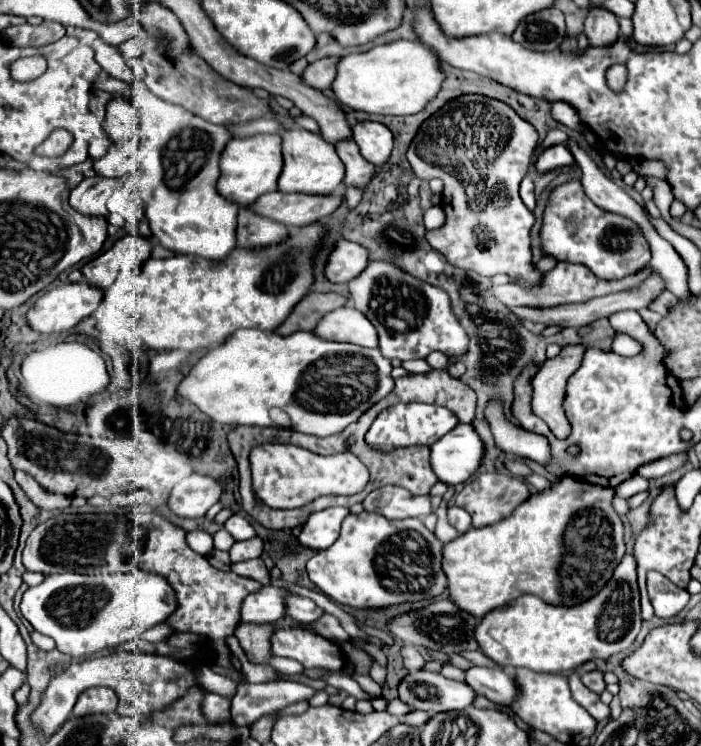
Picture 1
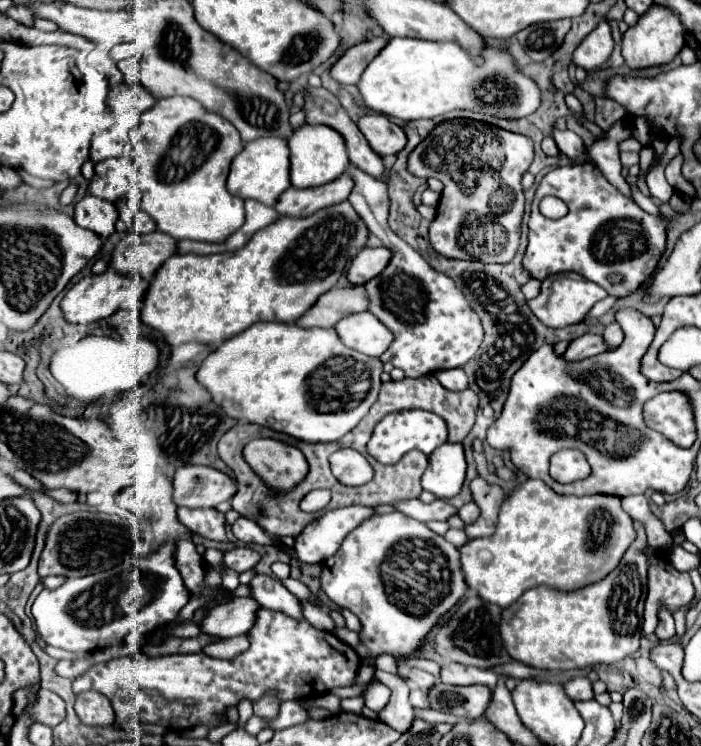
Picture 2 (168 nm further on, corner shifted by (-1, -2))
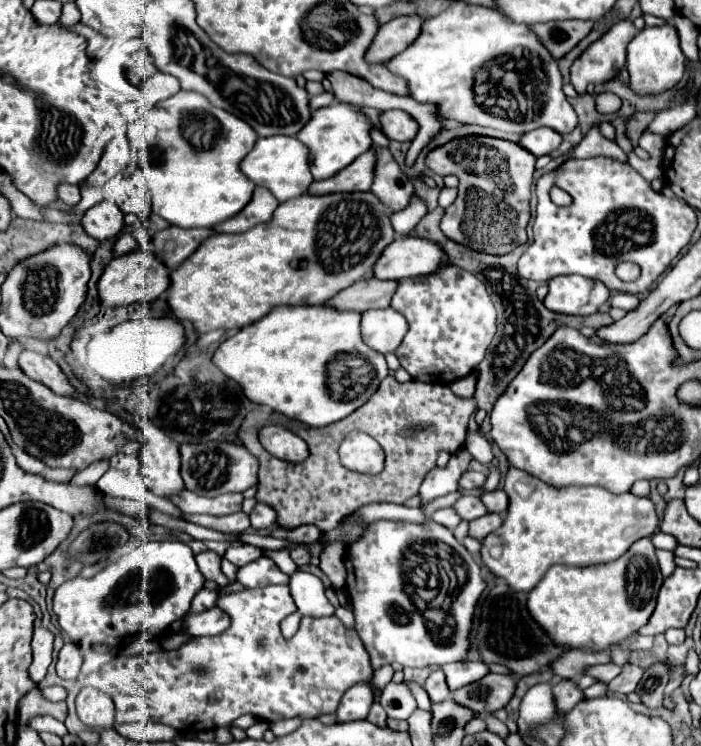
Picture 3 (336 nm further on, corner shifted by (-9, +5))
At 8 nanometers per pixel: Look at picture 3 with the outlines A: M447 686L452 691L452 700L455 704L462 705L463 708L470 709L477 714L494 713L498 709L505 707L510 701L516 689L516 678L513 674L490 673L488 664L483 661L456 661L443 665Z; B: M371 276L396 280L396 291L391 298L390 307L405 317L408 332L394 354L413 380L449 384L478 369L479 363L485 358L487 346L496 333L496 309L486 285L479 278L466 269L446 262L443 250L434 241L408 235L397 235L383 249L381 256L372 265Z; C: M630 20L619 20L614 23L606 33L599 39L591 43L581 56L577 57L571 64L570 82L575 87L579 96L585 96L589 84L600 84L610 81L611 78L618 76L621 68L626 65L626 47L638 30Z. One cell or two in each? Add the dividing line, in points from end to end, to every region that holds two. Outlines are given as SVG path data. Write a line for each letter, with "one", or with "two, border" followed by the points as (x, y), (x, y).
A: two, border (489, 673), (479, 680), (460, 686), (452, 691)
B: two, border (444, 261), (433, 272), (416, 276), (404, 276), (396, 280)
C: one

